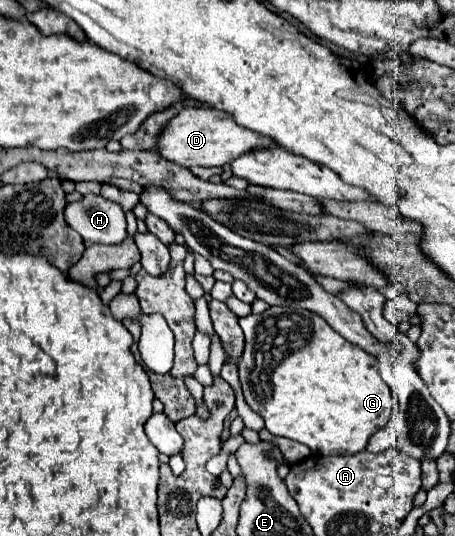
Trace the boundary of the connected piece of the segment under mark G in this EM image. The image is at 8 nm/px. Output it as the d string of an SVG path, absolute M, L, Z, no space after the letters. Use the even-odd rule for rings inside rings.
M271 306L261 314L241 318L239 326L245 332L245 352L237 364L243 394L247 404L263 416L271 434L297 440L317 454L357 454L391 420L397 400L377 368L371 366L371 356L335 332L319 314Z

